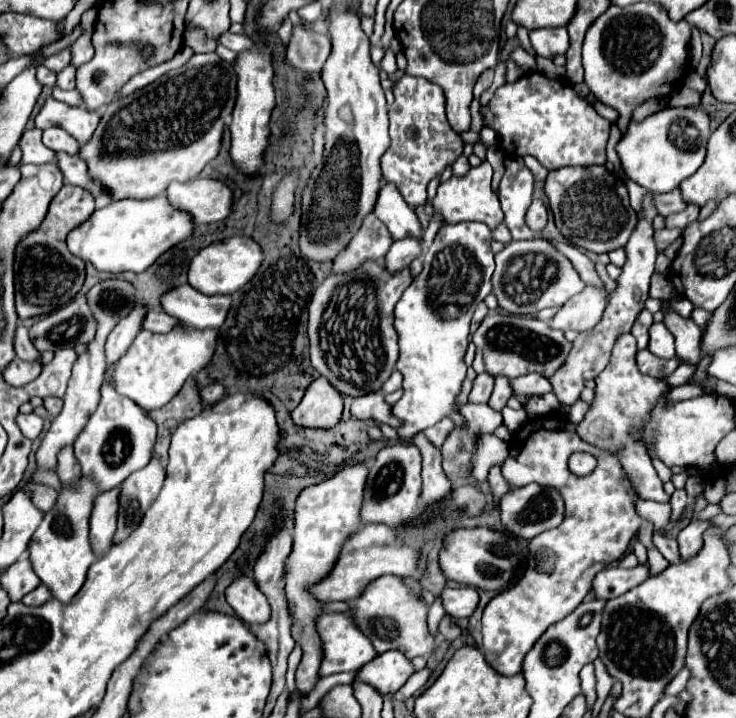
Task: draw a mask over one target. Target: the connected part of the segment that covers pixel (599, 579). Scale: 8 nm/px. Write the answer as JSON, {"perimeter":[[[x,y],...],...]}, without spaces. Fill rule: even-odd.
{"perimeter":[[[638,563],[634,569],[622,569],[622,567],[606,567],[602,573],[598,573],[594,577],[592,589],[596,591],[598,599],[612,599],[618,597],[626,591],[630,591],[632,587],[640,585],[642,581],[646,581],[650,577],[650,569],[648,563]]]}

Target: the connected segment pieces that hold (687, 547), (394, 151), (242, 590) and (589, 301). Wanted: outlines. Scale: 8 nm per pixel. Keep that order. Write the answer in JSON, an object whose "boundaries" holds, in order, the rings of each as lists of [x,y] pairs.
{"boundaries":[[[[690,521],[690,525],[686,525],[680,531],[678,545],[680,545],[682,559],[690,559],[690,557],[698,555],[698,551],[704,545],[704,533],[708,527],[712,527],[710,521]]],[[[404,75],[394,85],[394,103],[388,109],[388,117],[392,143],[380,159],[382,177],[394,183],[404,201],[414,209],[424,205],[428,183],[442,175],[444,169],[462,155],[464,143],[462,137],[458,137],[458,133],[454,133],[446,123],[442,89],[422,77]]],[[[240,577],[236,585],[230,585],[226,599],[246,625],[260,625],[270,619],[268,599],[260,593],[252,577]]],[[[586,285],[582,293],[574,295],[552,319],[554,329],[574,329],[574,331],[590,331],[594,329],[608,307],[608,293],[604,287]]]]}

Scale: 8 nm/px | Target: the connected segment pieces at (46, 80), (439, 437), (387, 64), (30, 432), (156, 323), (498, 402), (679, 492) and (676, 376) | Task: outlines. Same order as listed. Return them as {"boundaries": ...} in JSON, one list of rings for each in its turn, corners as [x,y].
{"boundaries":[[[[38,65],[36,67],[36,79],[40,85],[48,85],[48,87],[54,87],[54,81],[56,81],[56,73],[48,71],[44,65]]],[[[442,419],[438,425],[428,427],[428,429],[424,429],[422,433],[426,435],[426,439],[428,439],[432,445],[442,447],[442,443],[446,441],[446,437],[450,435],[450,431],[452,431],[452,429],[454,429],[454,423],[452,423],[450,419]]],[[[388,41],[388,47],[383,47],[385,50],[384,59],[382,59],[382,63],[380,63],[380,69],[384,69],[388,75],[392,75],[392,73],[396,73],[398,71],[398,66],[396,63],[396,57],[394,57],[394,53],[390,51],[390,41]]],[[[20,413],[16,417],[16,425],[20,427],[20,431],[26,439],[36,439],[42,431],[42,417],[38,417],[36,413],[30,413],[30,415]]],[[[148,311],[142,327],[152,331],[152,333],[170,333],[172,329],[182,327],[182,325],[184,325],[182,321],[178,321],[176,317],[170,317],[170,315],[162,313],[162,311],[160,313],[158,311]]],[[[496,377],[496,381],[494,381],[494,391],[492,391],[492,397],[490,397],[490,401],[488,401],[488,405],[492,407],[492,409],[504,409],[506,407],[506,401],[510,399],[514,395],[514,391],[512,391],[512,385],[510,385],[510,379],[506,379],[506,377]]],[[[676,489],[676,491],[672,493],[672,497],[670,497],[670,505],[672,505],[672,517],[674,517],[674,519],[682,513],[686,501],[688,501],[688,497],[686,497],[686,491],[684,491],[684,489]]],[[[682,363],[670,377],[668,377],[668,383],[672,385],[672,387],[678,387],[678,385],[684,385],[684,383],[688,383],[692,377],[694,377],[694,373],[696,373],[696,369],[698,369],[698,365],[688,365],[688,363]]]]}

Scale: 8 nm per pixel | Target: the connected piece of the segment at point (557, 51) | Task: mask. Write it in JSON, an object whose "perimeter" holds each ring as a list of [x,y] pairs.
{"perimeter":[[[566,27],[534,29],[534,31],[530,31],[530,41],[532,41],[534,53],[540,57],[548,57],[548,59],[552,59],[556,55],[564,55],[570,47]]]}

